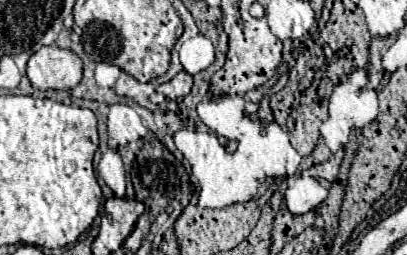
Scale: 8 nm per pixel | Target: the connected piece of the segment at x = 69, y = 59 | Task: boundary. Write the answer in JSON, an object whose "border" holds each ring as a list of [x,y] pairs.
{"border":[[[58,45],[42,47],[28,59],[26,75],[38,91],[70,91],[82,79],[82,59]]]}

